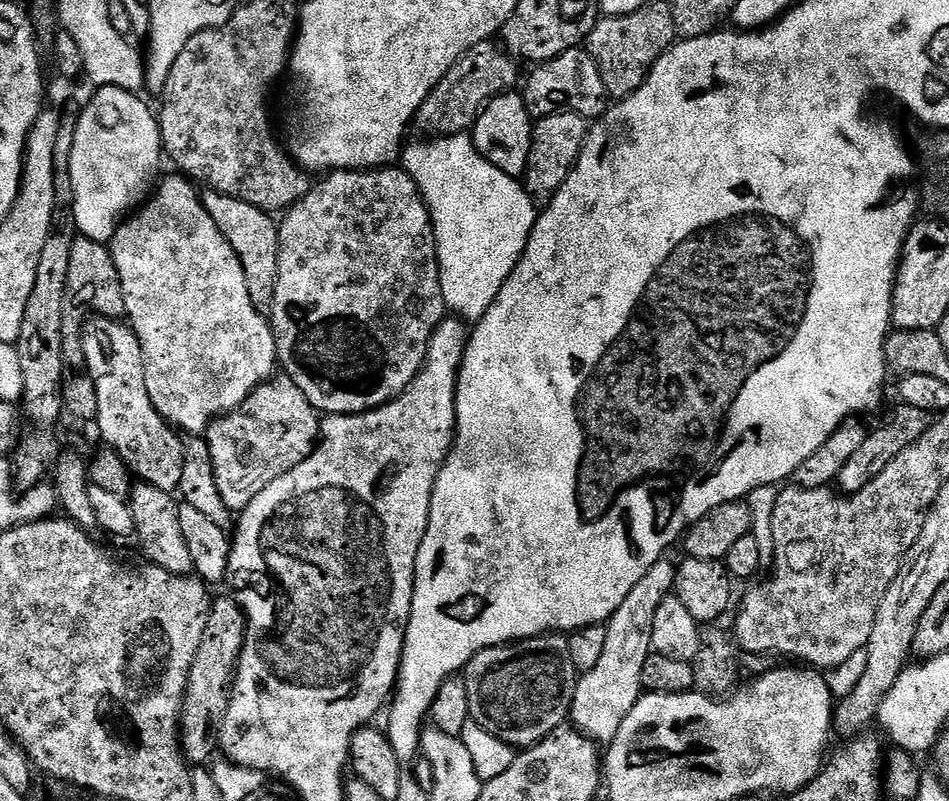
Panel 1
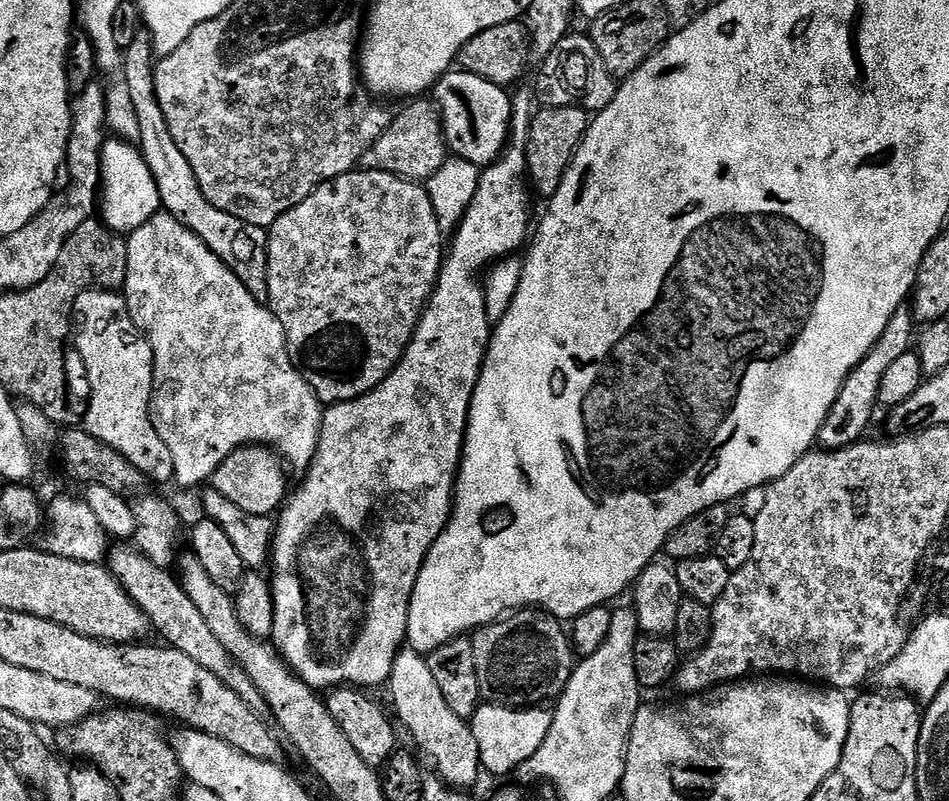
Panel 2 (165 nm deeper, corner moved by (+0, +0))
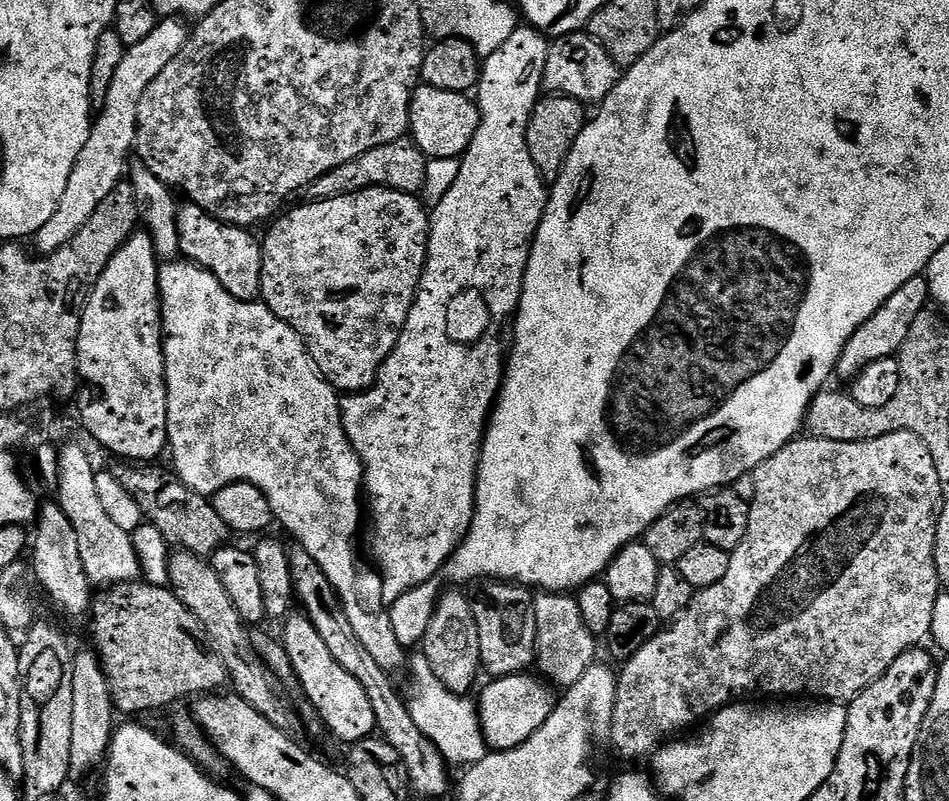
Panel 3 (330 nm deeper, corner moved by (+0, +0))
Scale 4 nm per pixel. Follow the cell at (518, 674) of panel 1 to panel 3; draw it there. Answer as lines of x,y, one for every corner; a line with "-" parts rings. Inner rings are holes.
485,580
475,585
477,596
471,597
474,622
478,626
478,650
485,673
492,678
524,674
536,663
536,623
534,596
527,587
502,580

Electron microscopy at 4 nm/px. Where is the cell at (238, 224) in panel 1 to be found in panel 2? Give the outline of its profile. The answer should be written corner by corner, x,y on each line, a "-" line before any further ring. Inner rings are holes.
141,30
138,38
123,49
124,67
122,79
126,82
126,90
130,90
130,102
134,102
134,115
138,118
138,147
144,156
146,166
150,166
150,174
158,186
158,194
163,211
169,212
182,226
196,232
222,262
236,275
238,282
254,294
259,304
268,303
268,229
259,228
250,222
242,222
242,218
234,218
234,214
226,214
226,210
218,210
202,194
198,186
198,178
194,178
194,170
190,170
190,162
186,162
186,154
178,150
174,138
170,138
170,128
166,126
166,118
162,115
162,106
158,106
158,90
154,86
158,57
152,48
152,35

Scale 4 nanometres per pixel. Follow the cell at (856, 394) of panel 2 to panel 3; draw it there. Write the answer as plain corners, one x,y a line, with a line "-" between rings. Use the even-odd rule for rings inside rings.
924,276
910,278
910,282
902,286
902,290
894,290
894,294
890,294
890,298
886,298
886,302
882,302
882,306
874,310
874,314
870,314
870,318
866,318
866,322
862,322
858,330
854,330
850,342
846,342
836,363
835,379
850,382
858,374
862,374
862,370
866,370
870,362
878,362
887,356
896,356
902,342
906,342
906,334
910,334
910,325
914,318
918,318
918,314
925,311
929,304
928,281

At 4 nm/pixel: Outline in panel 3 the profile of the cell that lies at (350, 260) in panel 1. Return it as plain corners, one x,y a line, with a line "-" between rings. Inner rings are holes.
363,188
350,194
341,194
338,198
312,200
307,202
308,204
298,205
297,208
289,207
271,225
273,228
269,230
268,237
263,237
264,257
262,258
262,282
260,283
262,303
304,339
304,345
308,347
308,352
318,366
320,375
336,389
337,393
355,394
373,387
376,383
376,375
380,373
380,367
384,365
386,358
394,350
394,346
402,334
402,326
406,326
406,318
412,309
412,303
424,273
424,263
428,257
430,212
427,207
424,209
416,200
419,199
411,192
394,192
391,188

